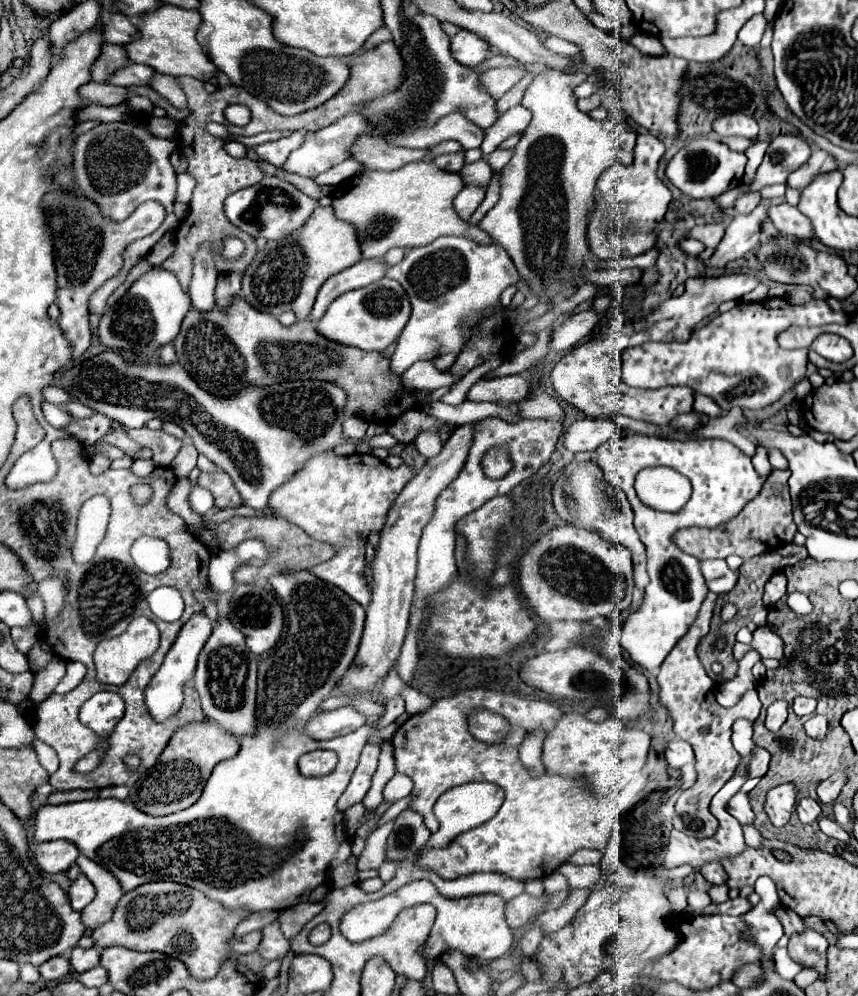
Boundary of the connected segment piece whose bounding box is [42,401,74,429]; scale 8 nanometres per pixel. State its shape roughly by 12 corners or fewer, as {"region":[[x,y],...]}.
{"region":[[42,405],[46,421],[56,429],[64,429],[74,417],[60,405]]}

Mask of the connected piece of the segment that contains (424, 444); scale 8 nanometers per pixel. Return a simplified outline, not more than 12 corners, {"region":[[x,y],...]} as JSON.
{"region":[[422,431],[414,445],[428,459],[440,453],[438,431]]}

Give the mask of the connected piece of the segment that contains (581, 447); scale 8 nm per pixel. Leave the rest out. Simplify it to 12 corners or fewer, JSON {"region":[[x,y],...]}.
{"region":[[580,419],[564,433],[572,453],[616,437],[612,419]]}

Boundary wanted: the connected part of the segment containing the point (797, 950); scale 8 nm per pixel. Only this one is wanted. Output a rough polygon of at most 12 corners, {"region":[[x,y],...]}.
{"region":[[820,933],[790,937],[788,953],[804,969],[828,975]]}

